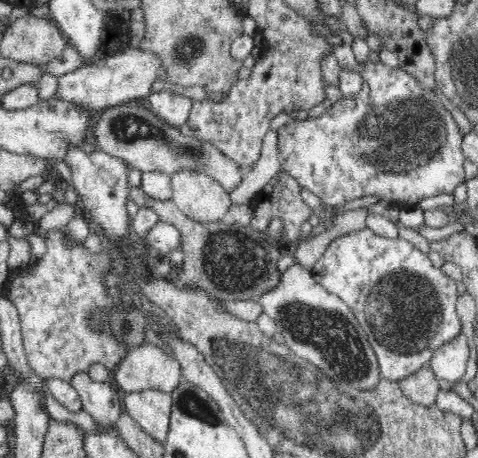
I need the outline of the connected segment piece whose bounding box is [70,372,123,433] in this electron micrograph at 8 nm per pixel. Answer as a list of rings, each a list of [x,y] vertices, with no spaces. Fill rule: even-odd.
[[[80,372],[70,383],[78,391],[83,408],[94,417],[98,432],[106,433],[108,427],[116,426],[123,411],[122,394],[111,381],[96,382],[86,372]]]

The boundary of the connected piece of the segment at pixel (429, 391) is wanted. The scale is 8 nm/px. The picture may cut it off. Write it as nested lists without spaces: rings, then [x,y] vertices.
[[[424,366],[418,372],[411,374],[397,383],[404,396],[422,406],[432,406],[436,403],[440,384],[432,371],[432,367]]]

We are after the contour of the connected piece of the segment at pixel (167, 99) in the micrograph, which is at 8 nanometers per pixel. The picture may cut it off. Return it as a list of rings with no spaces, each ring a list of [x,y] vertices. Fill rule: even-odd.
[[[162,90],[150,93],[145,105],[170,126],[181,127],[188,120],[193,101],[189,97]]]

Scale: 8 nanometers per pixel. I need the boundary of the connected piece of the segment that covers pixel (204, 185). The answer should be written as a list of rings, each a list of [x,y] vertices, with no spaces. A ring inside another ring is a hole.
[[[180,169],[171,174],[172,200],[191,220],[211,224],[227,220],[229,192],[206,173]]]

